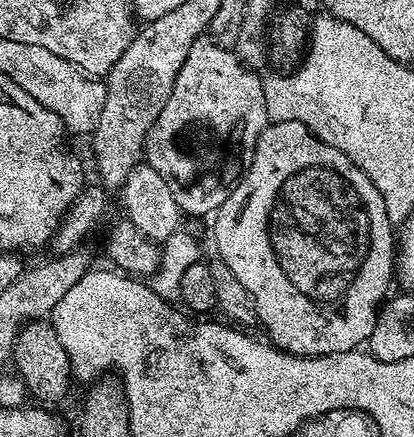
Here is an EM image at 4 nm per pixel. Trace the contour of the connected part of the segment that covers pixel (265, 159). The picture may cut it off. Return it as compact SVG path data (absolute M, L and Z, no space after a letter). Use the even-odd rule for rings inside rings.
M302 121L269 122L258 137L251 163L220 206L220 210L215 212L215 219L219 262L225 263L230 273L234 273L234 277L242 285L242 289L250 293L252 305L256 309L256 319L268 334L265 335L267 342L280 351L289 351L292 355L310 356L337 355L363 348L367 344L374 329L376 312L389 294L388 286L393 286L394 283L394 224L386 213L382 193L378 193L370 177L366 177L366 173L362 173L362 169L358 169L358 165L354 165L350 157L346 157L346 153L338 153L338 149L326 145L316 135L311 135L306 125L302 125Z

